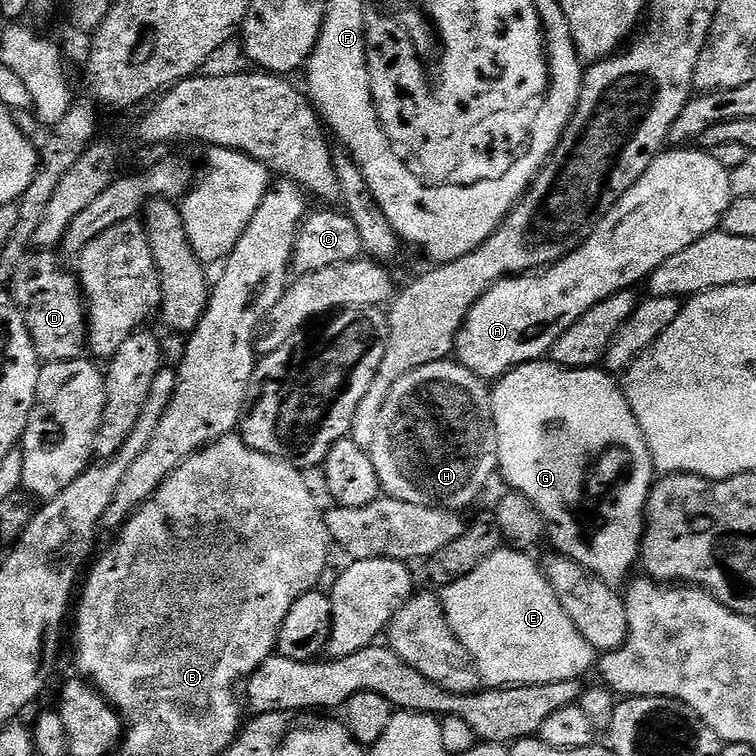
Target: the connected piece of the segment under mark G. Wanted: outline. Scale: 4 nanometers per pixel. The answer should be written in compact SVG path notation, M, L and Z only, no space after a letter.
M541 358L530 364L520 364L512 368L505 376L491 385L492 413L494 414L494 426L498 434L498 458L500 466L499 475L504 475L507 487L513 492L521 492L542 514L547 539L552 539L552 544L557 553L578 562L593 576L600 577L608 584L620 586L633 575L632 567L637 567L642 556L644 542L644 507L648 504L648 496L652 493L654 483L654 469L652 467L652 455L648 449L646 438L638 426L638 418L634 418L632 407L624 397L623 387L612 380L613 377L607 371L595 368L562 368L559 364L553 364L547 359Z

